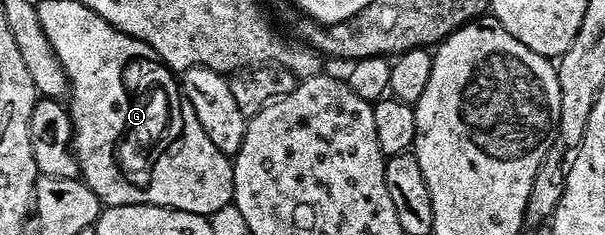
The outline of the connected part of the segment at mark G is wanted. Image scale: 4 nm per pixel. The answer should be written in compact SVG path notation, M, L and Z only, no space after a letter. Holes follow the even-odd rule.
M90 20L94 22L58 22L52 26L52 41L54 51L60 60L60 64L66 73L68 83L68 109L70 112L70 125L72 127L72 138L76 143L76 153L78 155L78 173L82 181L96 192L99 202L103 207L107 206L127 206L128 204L148 204L149 206L167 206L169 210L179 210L180 212L192 212L203 216L214 216L217 210L222 210L225 206L231 205L234 196L234 164L231 155L225 154L221 150L219 143L213 138L209 138L200 126L196 118L192 104L182 93L179 79L166 66L154 62L160 58L159 51L153 50L147 42L141 42L138 38L133 38L131 34L125 34L123 30L117 30L111 22L101 20ZM94 138L102 142L107 138L110 142L119 142L122 147L118 150L118 155L113 158L110 154L94 154Z

